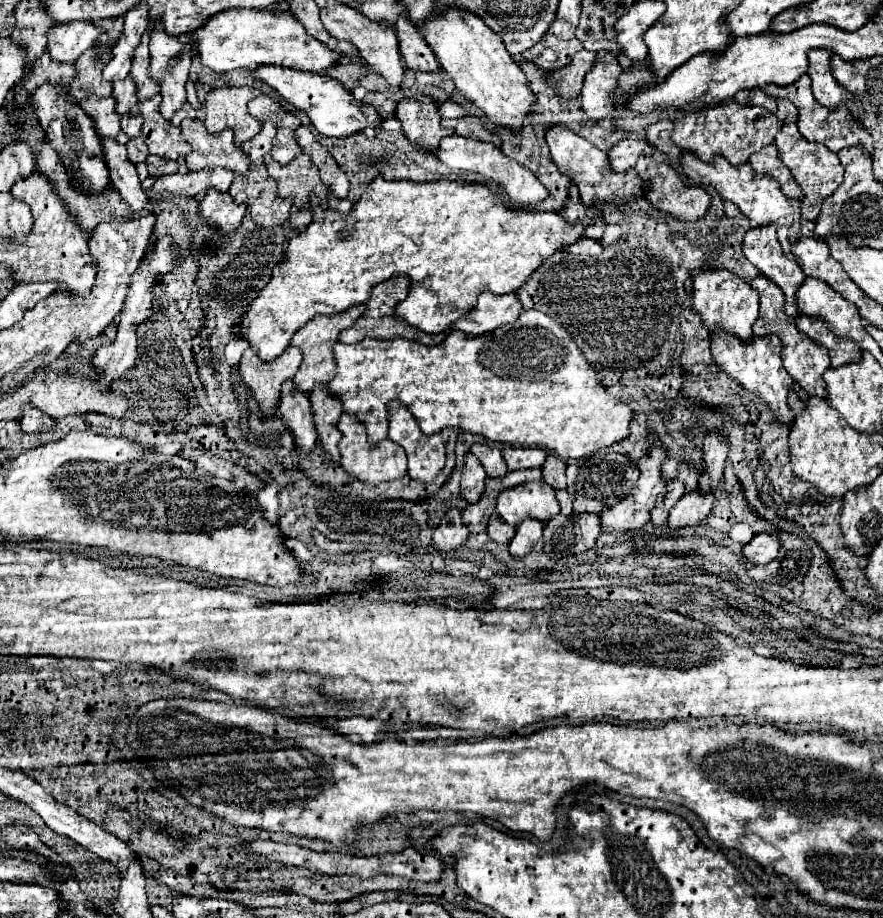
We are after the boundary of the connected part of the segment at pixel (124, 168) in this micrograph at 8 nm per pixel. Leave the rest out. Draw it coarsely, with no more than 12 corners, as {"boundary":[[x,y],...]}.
{"boundary":[[114,139],[102,147],[114,189],[134,213],[148,197],[126,147]]}

